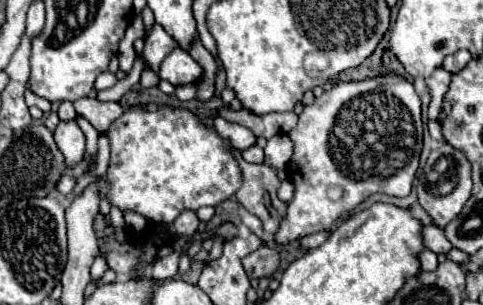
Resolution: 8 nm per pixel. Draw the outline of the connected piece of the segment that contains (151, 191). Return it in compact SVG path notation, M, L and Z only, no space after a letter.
M162 107L160 111L148 113L142 109L128 109L118 117L110 129L110 163L106 169L106 197L110 205L120 211L134 211L152 223L164 221L172 223L184 209L198 211L206 205L218 205L230 199L240 183L240 167L228 151L228 143L214 131L198 121L198 117L188 109Z

